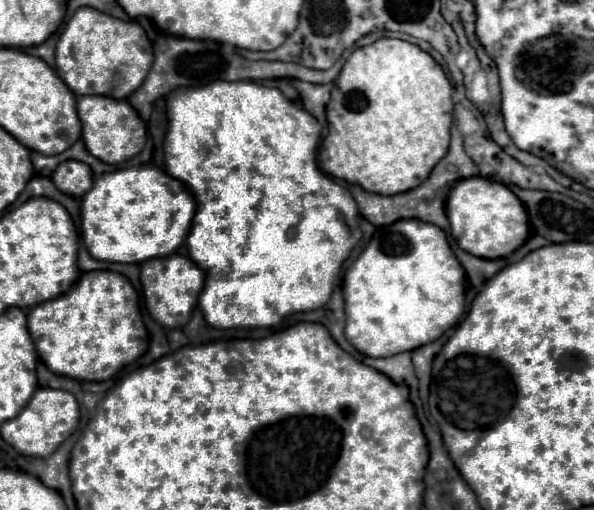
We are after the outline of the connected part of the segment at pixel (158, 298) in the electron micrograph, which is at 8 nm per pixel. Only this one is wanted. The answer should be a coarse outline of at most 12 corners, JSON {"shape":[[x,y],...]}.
{"shape":[[178,253],[140,265],[146,309],[184,327],[206,273]]}

